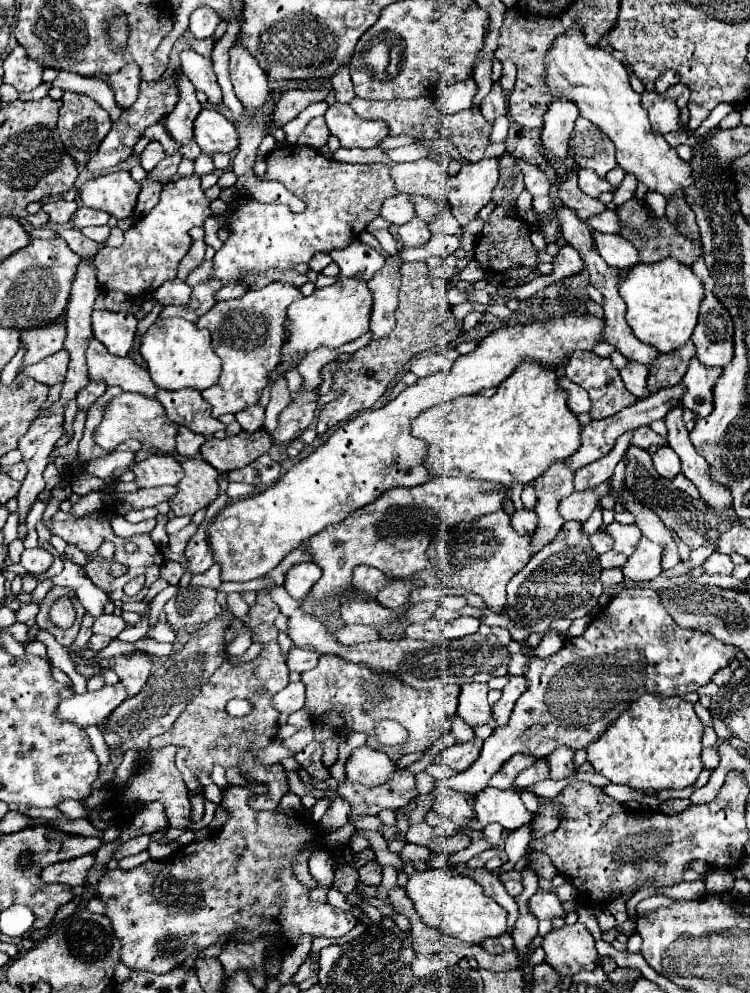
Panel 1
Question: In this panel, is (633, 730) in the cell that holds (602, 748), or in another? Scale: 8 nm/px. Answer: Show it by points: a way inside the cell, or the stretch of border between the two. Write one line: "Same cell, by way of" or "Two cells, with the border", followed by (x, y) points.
Same cell, by way of (626, 748)

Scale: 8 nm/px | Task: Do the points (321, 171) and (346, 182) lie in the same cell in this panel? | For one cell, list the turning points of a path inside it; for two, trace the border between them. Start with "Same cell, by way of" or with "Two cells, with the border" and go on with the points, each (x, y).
Same cell, by way of (332, 180)

